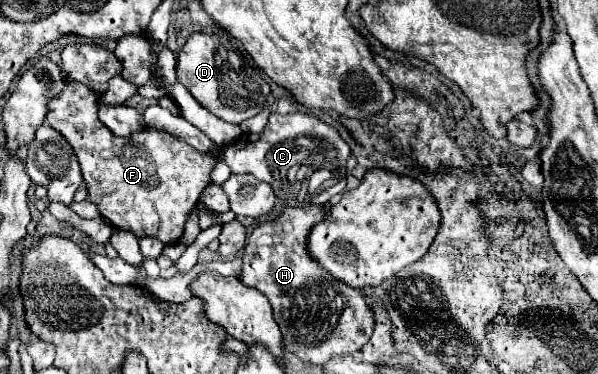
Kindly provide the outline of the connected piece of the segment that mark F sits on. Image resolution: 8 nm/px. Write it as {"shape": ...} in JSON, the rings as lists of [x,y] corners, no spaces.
{"shape":[[[69,82],[61,90],[61,94],[49,102],[47,112],[47,124],[63,134],[63,138],[77,154],[81,174],[89,186],[89,200],[97,204],[101,216],[115,228],[131,230],[135,236],[151,236],[161,240],[163,244],[179,242],[179,238],[183,236],[185,218],[197,206],[201,190],[205,190],[211,182],[209,174],[219,158],[215,154],[199,152],[187,142],[155,128],[145,128],[131,138],[117,138],[115,134],[111,134],[111,130],[107,130],[107,126],[103,126],[103,122],[99,122],[97,110],[99,106],[95,104],[95,92],[91,92],[83,84]]]}

